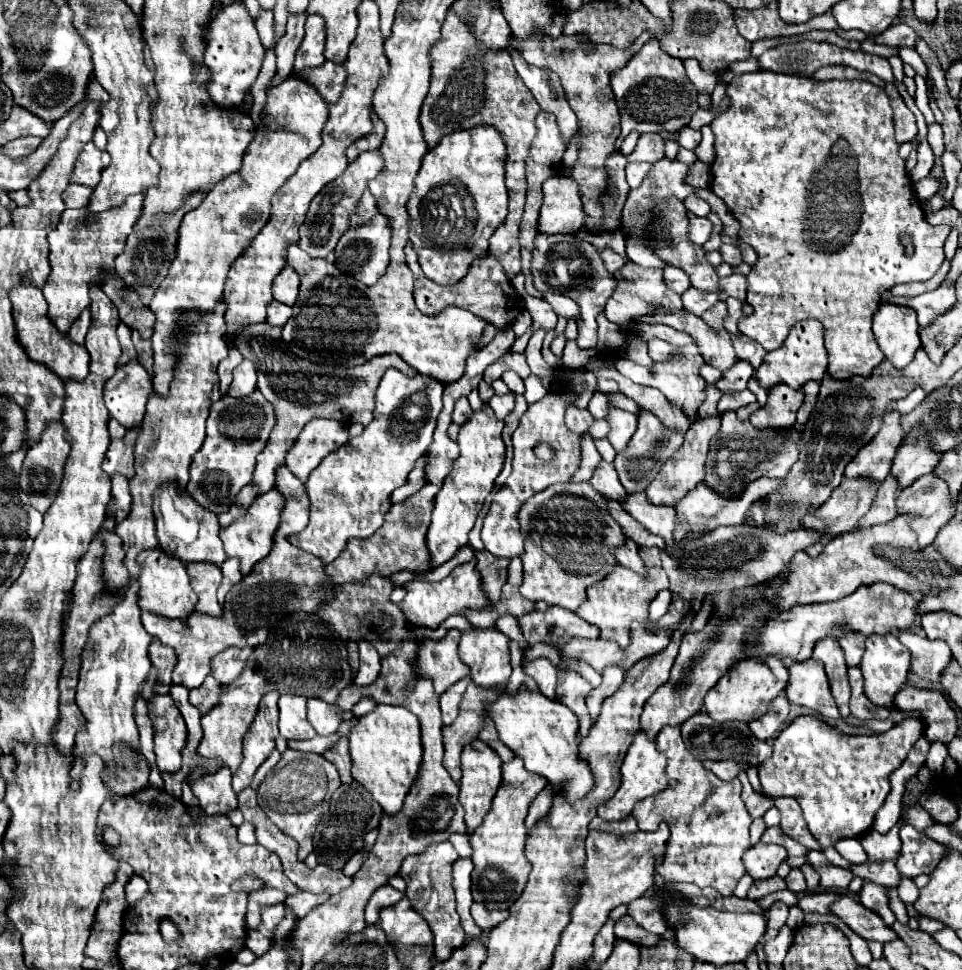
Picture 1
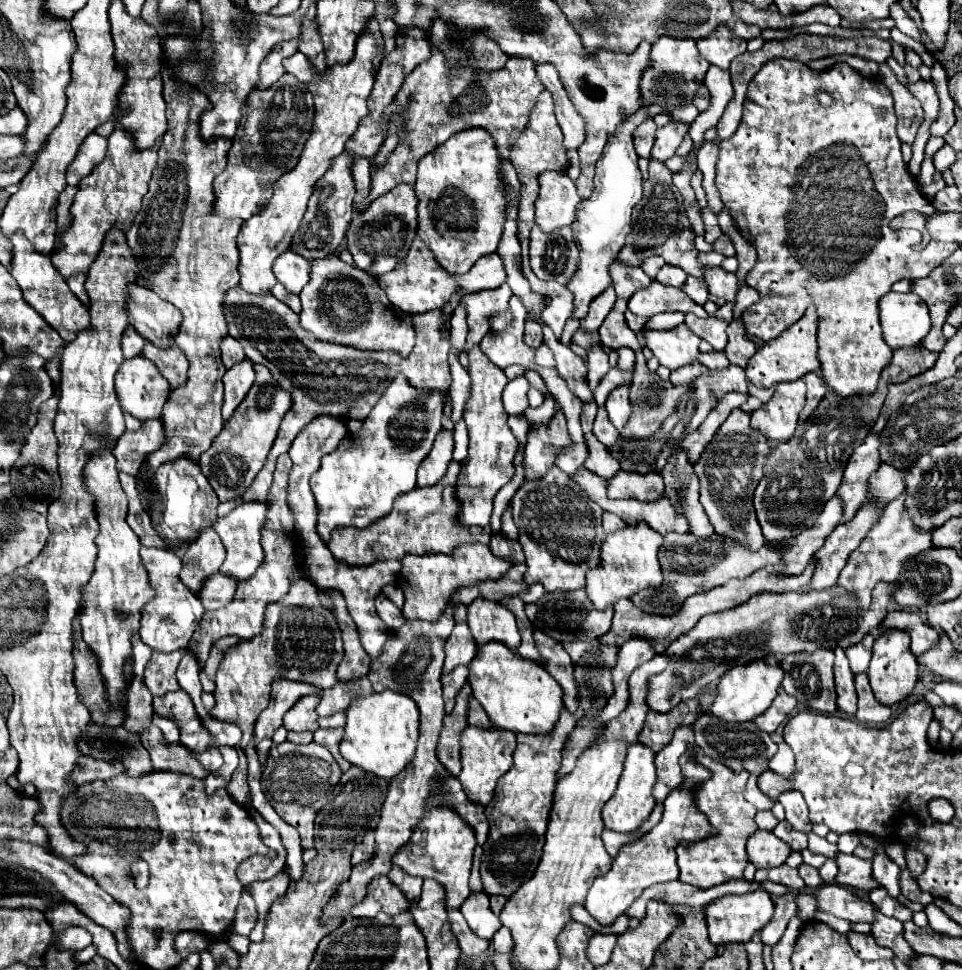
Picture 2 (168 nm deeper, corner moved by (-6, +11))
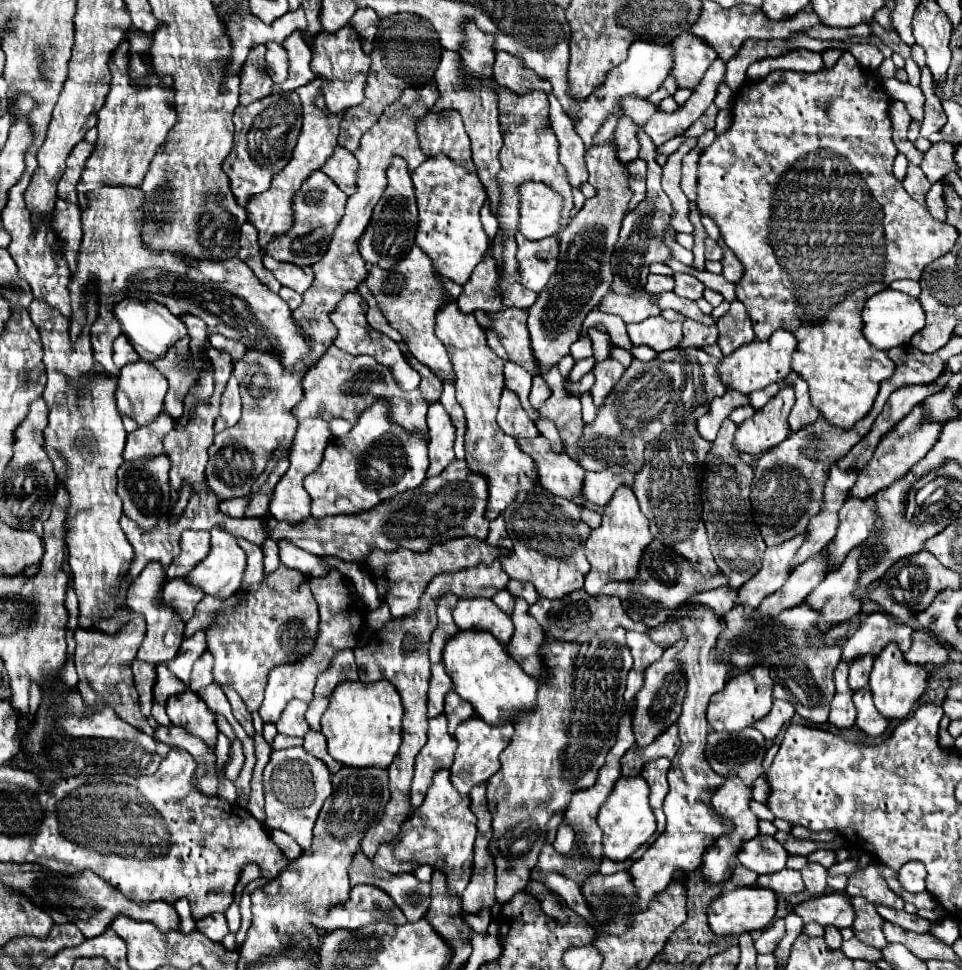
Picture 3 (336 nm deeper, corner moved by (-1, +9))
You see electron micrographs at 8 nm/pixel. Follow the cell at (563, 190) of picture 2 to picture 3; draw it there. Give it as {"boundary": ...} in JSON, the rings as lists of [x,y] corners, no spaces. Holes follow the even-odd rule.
{"boundary":[[[527,181],[521,193],[519,231],[529,239],[543,239],[561,231],[563,197],[545,183]]]}

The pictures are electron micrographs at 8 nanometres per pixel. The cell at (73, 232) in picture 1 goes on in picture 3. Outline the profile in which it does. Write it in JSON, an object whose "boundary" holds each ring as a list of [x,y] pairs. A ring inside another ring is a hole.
{"boundary":[[[123,41],[121,49],[113,53],[113,61],[109,61],[109,69],[113,75],[111,91],[97,115],[99,137],[95,143],[95,151],[87,159],[81,181],[77,185],[79,207],[83,211],[87,209],[87,193],[91,189],[117,187],[117,185],[139,187],[157,147],[165,141],[169,129],[177,121],[173,109],[169,109],[169,81],[159,81],[157,75],[149,75],[141,83],[143,87],[135,89],[135,81],[131,81],[127,73],[127,63],[129,63],[129,43]]]}

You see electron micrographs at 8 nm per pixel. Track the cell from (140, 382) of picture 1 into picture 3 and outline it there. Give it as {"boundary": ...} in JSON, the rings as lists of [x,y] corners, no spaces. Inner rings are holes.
{"boundary":[[[147,361],[127,363],[119,371],[115,401],[121,415],[149,425],[163,411],[167,379]]]}

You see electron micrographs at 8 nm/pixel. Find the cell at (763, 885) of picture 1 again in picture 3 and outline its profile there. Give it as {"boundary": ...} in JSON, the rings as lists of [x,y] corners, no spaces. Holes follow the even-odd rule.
{"boundary":[[[781,869],[777,873],[771,875],[761,875],[757,879],[759,887],[767,887],[775,893],[785,893],[785,895],[793,895],[793,893],[801,893],[805,891],[803,881],[801,881],[801,873],[799,871],[791,871],[791,869]]]}

